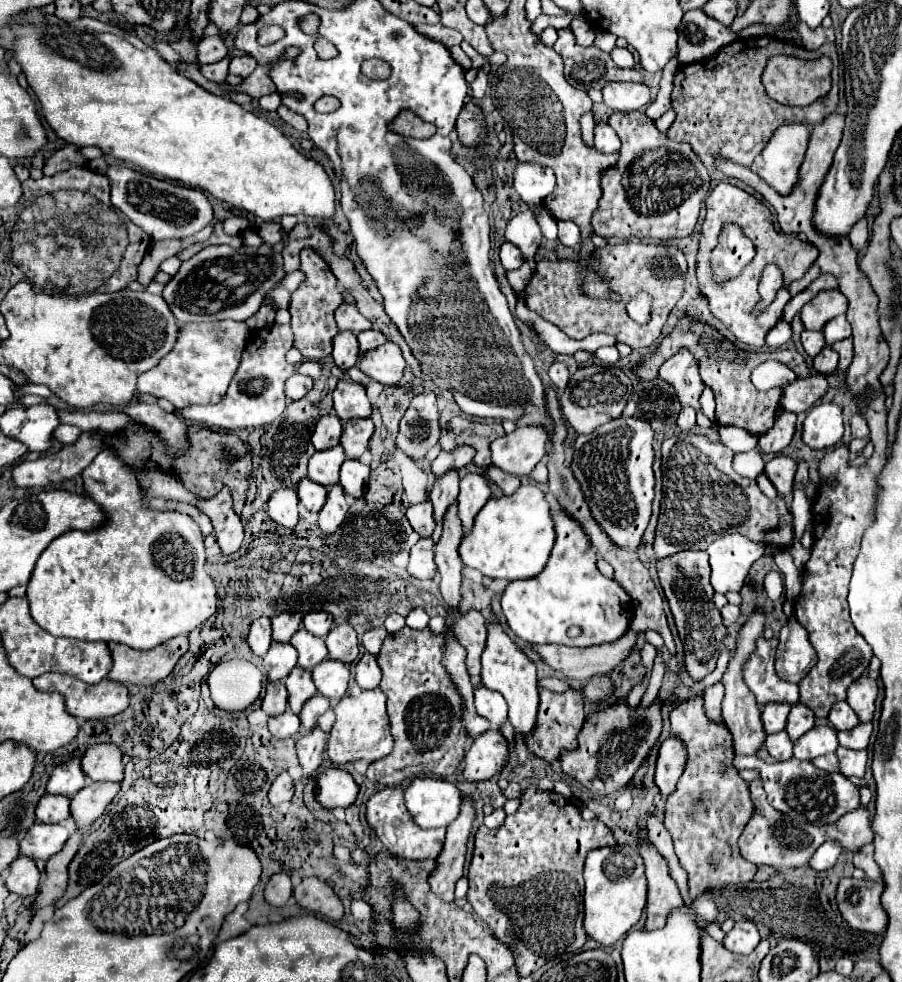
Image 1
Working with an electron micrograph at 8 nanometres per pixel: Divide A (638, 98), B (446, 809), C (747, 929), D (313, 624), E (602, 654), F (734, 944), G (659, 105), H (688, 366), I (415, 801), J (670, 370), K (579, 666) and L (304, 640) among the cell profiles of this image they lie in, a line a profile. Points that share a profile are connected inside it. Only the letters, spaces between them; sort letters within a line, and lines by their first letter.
A
B I
C F
D
E K
G
H J
L

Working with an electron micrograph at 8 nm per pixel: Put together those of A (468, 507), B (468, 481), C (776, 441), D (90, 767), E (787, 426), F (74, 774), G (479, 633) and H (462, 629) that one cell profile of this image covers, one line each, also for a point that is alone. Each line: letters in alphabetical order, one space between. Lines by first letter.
A B
C E
D
F
G H

